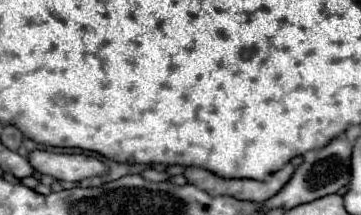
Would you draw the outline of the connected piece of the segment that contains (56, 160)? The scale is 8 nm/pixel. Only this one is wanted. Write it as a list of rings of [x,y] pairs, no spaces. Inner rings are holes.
[[[34,150],[30,154],[30,164],[40,174],[48,174],[56,180],[68,180],[68,182],[80,182],[90,176],[108,174],[104,162],[86,154],[56,154],[56,152]]]

